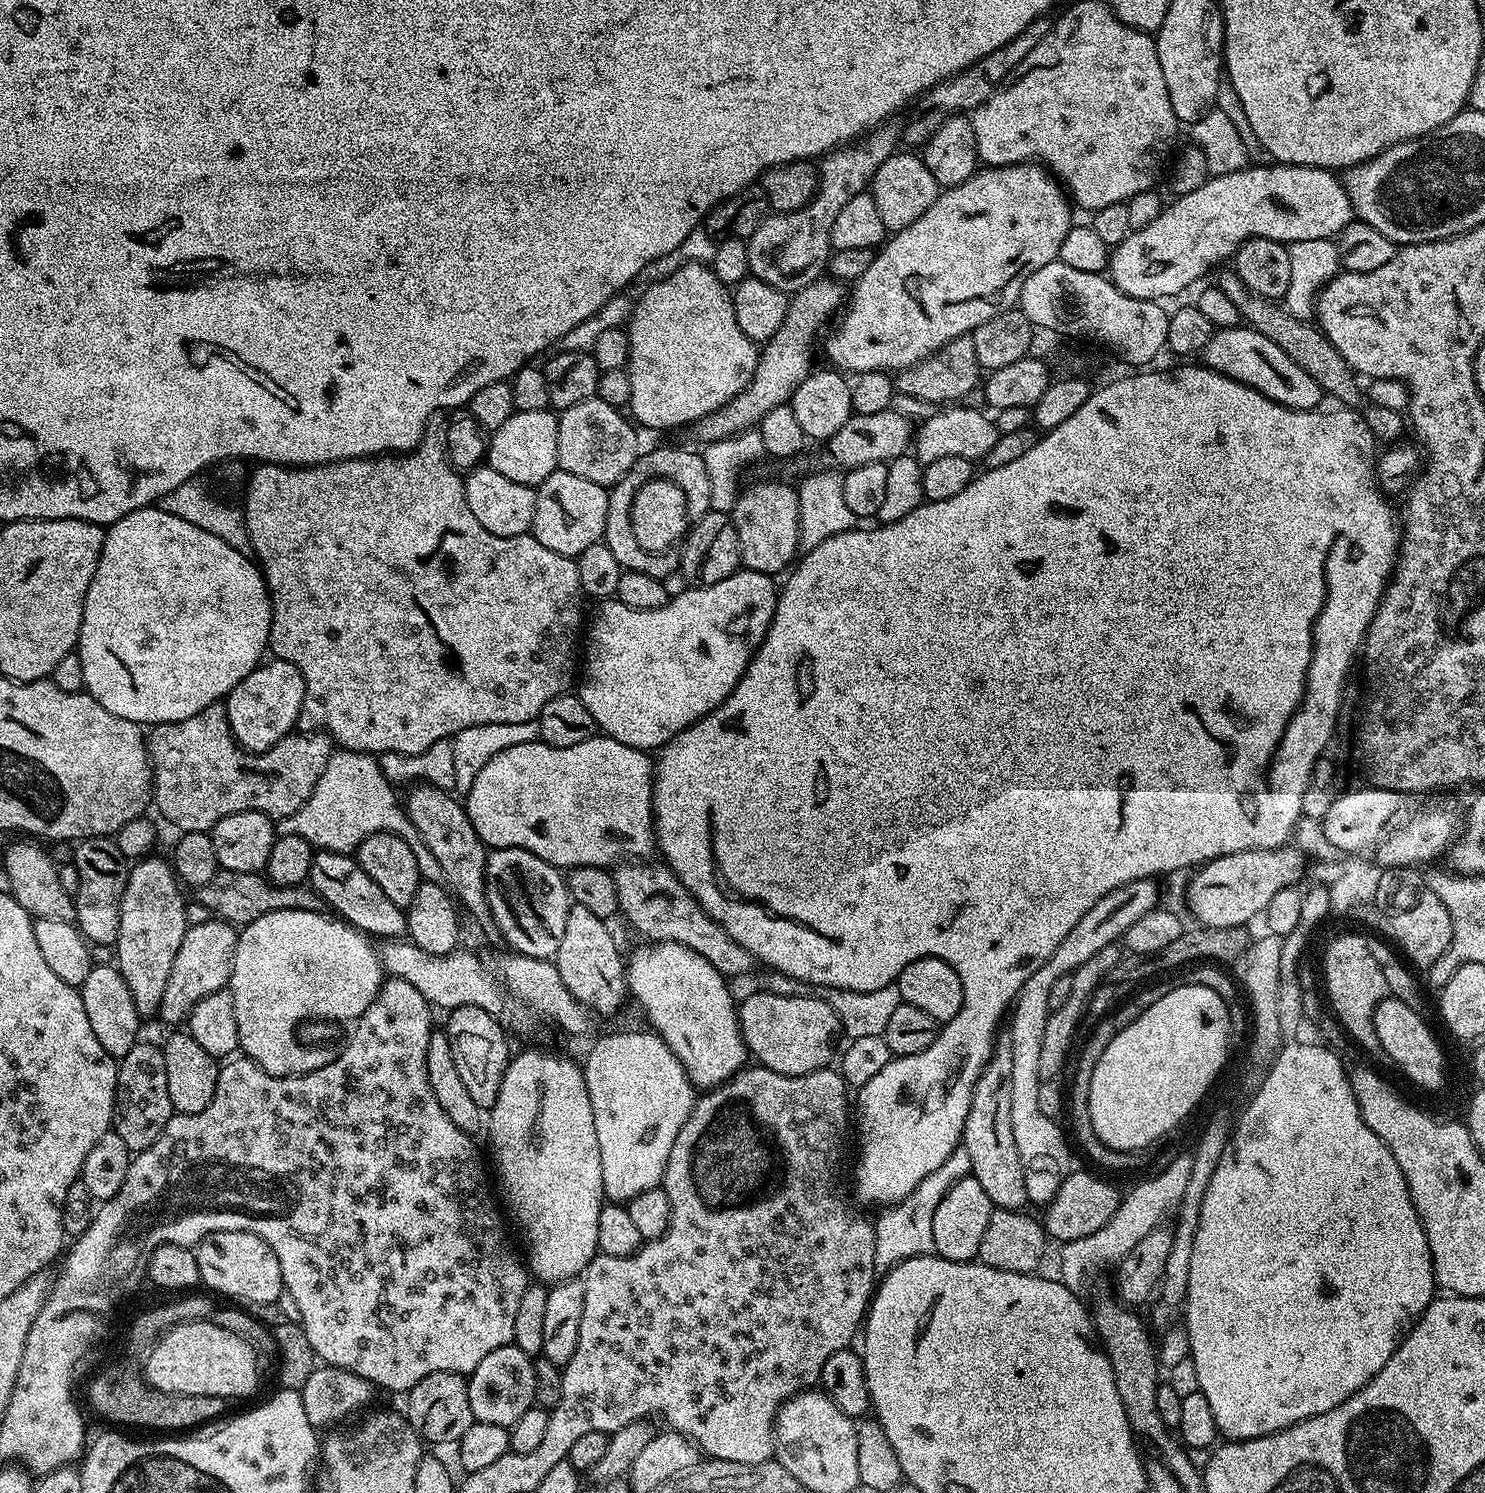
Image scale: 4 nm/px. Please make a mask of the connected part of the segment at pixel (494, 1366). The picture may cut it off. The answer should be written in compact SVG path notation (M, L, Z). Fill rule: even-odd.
M513 1343L490 1350L490 1354L478 1362L467 1381L473 1421L481 1420L509 1429L536 1404L536 1366L533 1357L518 1350Z

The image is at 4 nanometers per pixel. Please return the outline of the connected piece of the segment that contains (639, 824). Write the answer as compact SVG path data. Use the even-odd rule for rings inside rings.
M597 734L586 742L578 742L578 746L550 746L543 740L522 742L522 746L510 746L510 750L502 750L502 754L494 754L482 770L478 770L478 778L474 778L474 786L470 786L466 797L468 817L478 834L478 838L489 849L521 848L538 858L542 862L552 864L558 869L567 870L578 866L596 866L611 869L621 862L632 862L637 858L648 858L651 852L657 851L656 829L652 823L652 778L654 775L654 760L645 749L626 746L614 738Z

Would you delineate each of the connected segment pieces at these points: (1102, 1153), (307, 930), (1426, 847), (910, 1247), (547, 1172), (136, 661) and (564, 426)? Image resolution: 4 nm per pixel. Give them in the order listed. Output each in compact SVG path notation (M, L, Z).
M1153 983L1148 988L1141 990L1137 996L1132 996L1105 1024L1100 1024L1088 1036L1088 1041L1084 1044L1084 1049L1080 1052L1080 1061L1076 1064L1076 1073L1072 1076L1072 1088L1070 1084L1070 1112L1072 1108L1072 1128L1076 1131L1076 1136L1080 1139L1080 1144L1084 1147L1084 1152L1096 1164L1101 1164L1104 1168L1109 1168L1112 1172L1128 1172L1131 1168L1140 1168L1148 1160L1148 1152L1137 1150L1135 1152L1116 1152L1113 1148L1108 1148L1098 1138L1098 1134L1094 1134L1094 1126L1090 1122L1090 1114L1088 1113L1088 1099L1090 1098L1090 1078L1094 1074L1094 1066L1098 1062L1098 1058L1102 1058L1102 1054L1106 1050L1106 1046L1113 1038L1122 1031L1126 1026L1130 1026L1130 1022L1134 1022L1134 1018L1138 1018L1138 1014L1142 1014L1142 1010L1146 1010L1150 1006L1154 1006L1154 1002L1158 1002L1158 998L1164 997L1164 988L1159 988L1157 983Z
M274 910L270 914L262 914L254 922L243 925L239 929L236 937L236 953L234 954L234 970L228 979L228 987L232 989L234 998L234 1018L238 1021L238 1042L239 1051L247 1056L249 1060L258 1062L262 1070L266 1070L275 1076L305 1076L307 1072L318 1070L331 1062L334 1055L333 1049L328 1048L307 1048L304 1044L296 1041L296 1027L303 1022L307 1016L317 1016L320 1020L349 1020L355 1022L376 1000L380 993L380 986L386 979L386 973L380 965L380 954L377 945L373 943L369 935L355 928L347 921L337 918L335 915L327 914L323 911L311 912L310 910Z
M1363 786L1364 788L1356 788L1353 792L1341 791L1337 795L1336 801L1330 806L1330 810L1326 810L1324 815L1324 830L1326 832L1326 839L1330 841L1330 846L1336 848L1337 853L1347 854L1349 857L1359 857L1362 860L1375 861L1383 869L1386 868L1416 868L1420 864L1428 864L1431 860L1436 860L1445 855L1448 849L1452 847L1454 841L1458 836L1458 816L1451 812L1448 808L1443 808L1440 804L1427 804L1427 799L1417 798L1410 792L1395 792L1394 790L1386 790L1385 788L1373 788L1371 786Z
M962 1146L952 1151L950 1158L938 1166L906 1198L902 1198L896 1204L889 1204L883 1209L880 1217L875 1217L876 1245L874 1246L874 1262L877 1269L887 1270L895 1264L900 1264L911 1256L930 1256L936 1251L934 1246L934 1210L938 1210L938 1202L946 1198L950 1186L955 1180L961 1180L964 1176L972 1175L970 1166L970 1154Z
M528 1048L511 1057L508 1069L504 1071L502 1086L498 1090L498 1098L490 1109L489 1118L486 1120L488 1140L492 1143L492 1156L496 1159L496 1172L500 1175L500 1184L504 1187L504 1196L508 1199L508 1208L520 1227L520 1236L524 1239L523 1251L526 1253L526 1267L537 1281L549 1286L561 1284L564 1280L577 1279L583 1273L585 1266L598 1254L598 1214L600 1206L605 1199L602 1186L602 1158L598 1150L598 1130L594 1130L594 1106L590 1106L590 1094L586 1086L584 1069L568 1056L559 1056L556 1052L543 1052L540 1048Z
M158 506L139 508L107 525L98 570L94 570L90 590L86 590L78 645L85 689L99 704L106 706L110 714L118 714L118 718L126 718L141 726L185 720L190 718L190 714L198 714L198 710L223 701L228 692L234 690L234 686L238 686L242 678L246 678L246 674L250 674L260 665L269 651L268 635L271 625L272 597L268 594L268 584L264 580L263 572L249 557L234 550L234 546L226 546L222 538L214 538L214 534L206 534L206 530L198 530L198 526L185 522L183 518L166 514L166 510Z
M591 396L586 402L578 402L578 406L563 409L558 416L559 471L578 474L578 478L590 478L590 482L605 486L617 484L635 466L636 457L641 455L642 447L635 430L633 421L621 409L610 406L610 402L602 402L596 396Z

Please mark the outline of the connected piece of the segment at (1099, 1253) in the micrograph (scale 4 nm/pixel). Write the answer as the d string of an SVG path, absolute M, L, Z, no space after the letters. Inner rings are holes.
M1191 1155L1176 1156L1168 1165L1164 1172L1157 1174L1153 1180L1144 1180L1141 1184L1136 1184L1127 1193L1123 1193L1120 1207L1113 1217L1100 1230L1094 1231L1084 1238L1076 1241L1066 1241L1059 1245L1060 1249L1060 1273L1058 1279L1061 1284L1065 1284L1071 1292L1084 1294L1084 1291L1096 1280L1096 1275L1104 1267L1115 1265L1121 1256L1134 1250L1150 1230L1161 1227L1165 1223L1164 1215L1171 1213L1180 1199L1186 1194L1186 1186L1190 1182L1192 1173Z

